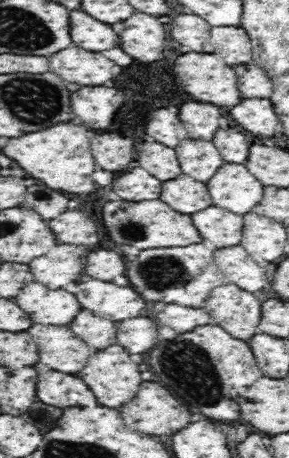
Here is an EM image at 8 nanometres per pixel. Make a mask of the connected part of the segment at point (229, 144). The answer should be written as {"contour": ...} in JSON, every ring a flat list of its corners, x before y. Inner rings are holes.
{"contour":[[221,128,216,132,212,142,218,148,225,163,239,165,246,163,251,145,242,132,236,132,231,128]]}

